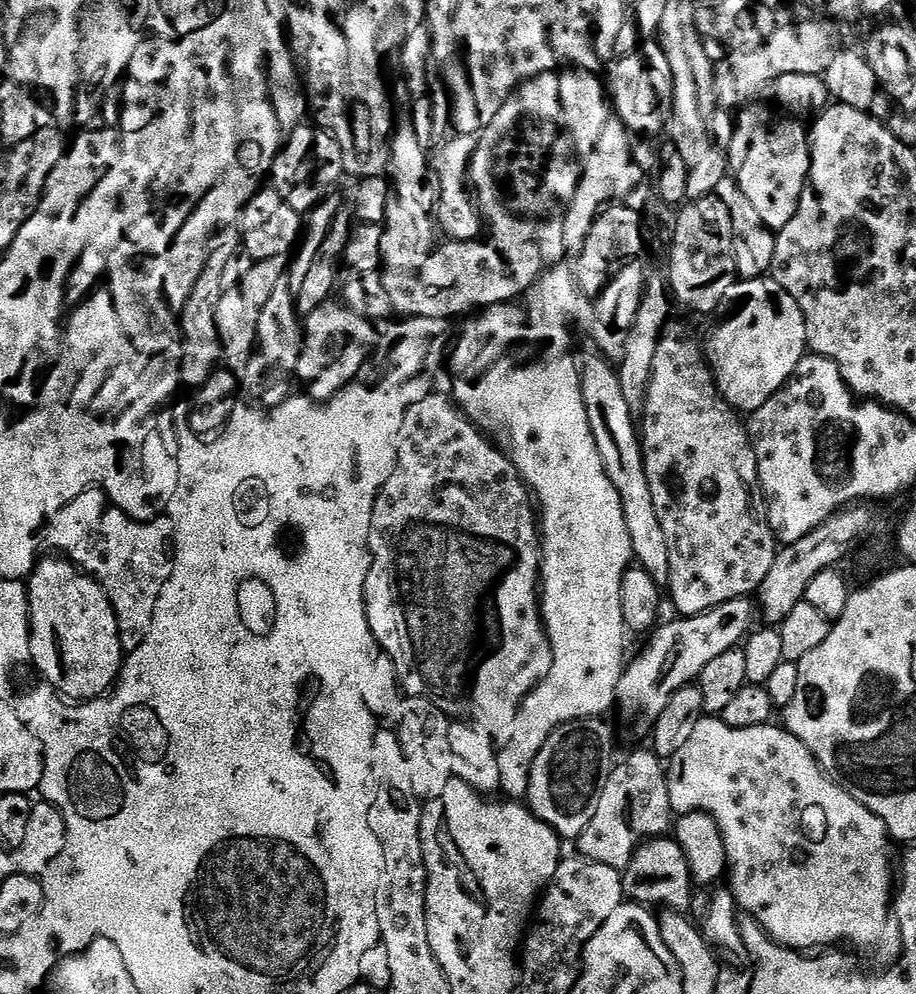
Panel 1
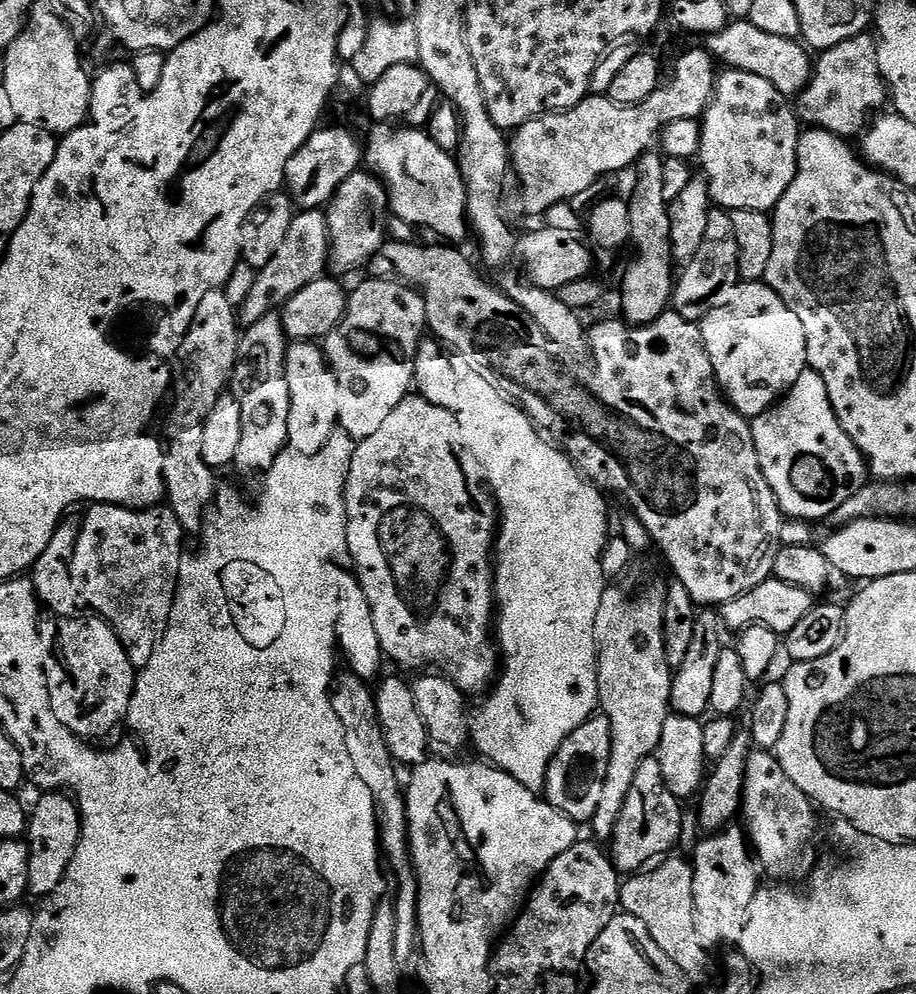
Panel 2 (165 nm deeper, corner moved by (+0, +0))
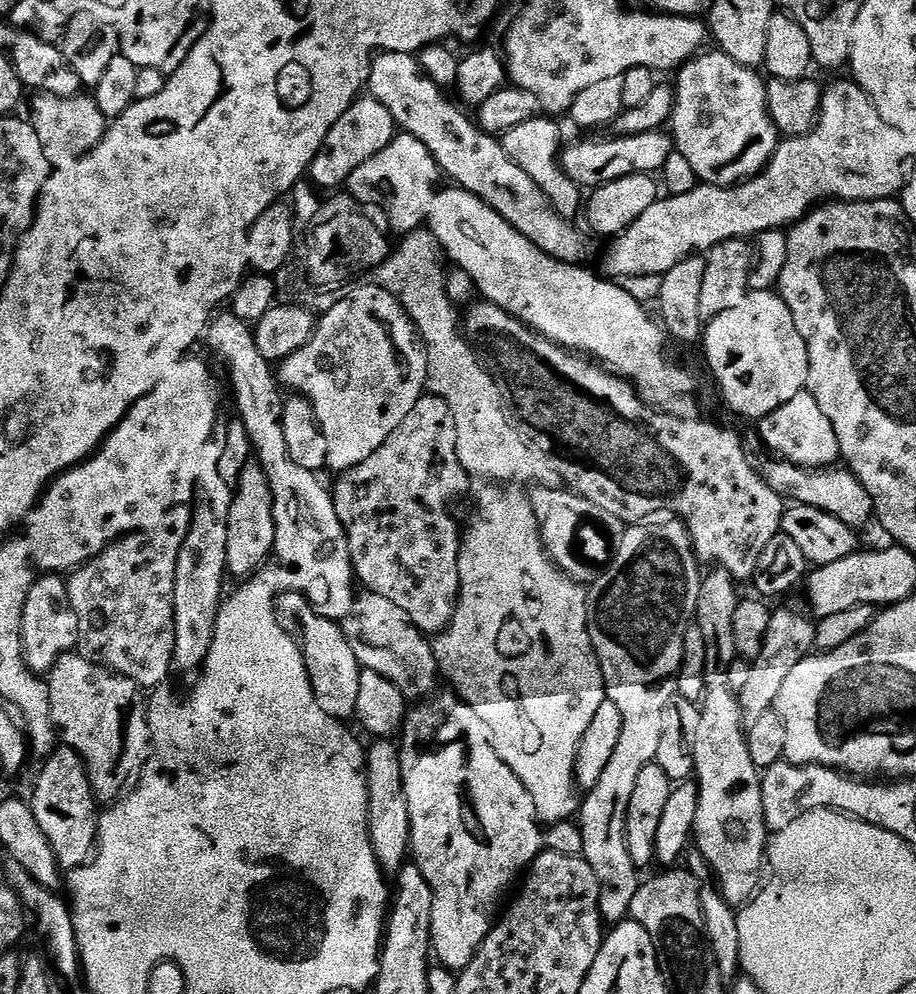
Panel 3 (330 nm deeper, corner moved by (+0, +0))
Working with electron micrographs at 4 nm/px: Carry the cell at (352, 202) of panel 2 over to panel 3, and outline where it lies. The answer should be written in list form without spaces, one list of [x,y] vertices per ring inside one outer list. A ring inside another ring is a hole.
[[[397,134],[390,146],[386,146],[386,150],[362,162],[362,166],[358,166],[358,170],[350,174],[346,192],[361,206],[373,204],[374,207],[381,208],[388,215],[387,227],[393,233],[407,234],[421,227],[431,217],[432,204],[436,201],[436,193],[441,184],[442,173],[430,150],[426,150],[426,146],[418,142],[418,138]]]

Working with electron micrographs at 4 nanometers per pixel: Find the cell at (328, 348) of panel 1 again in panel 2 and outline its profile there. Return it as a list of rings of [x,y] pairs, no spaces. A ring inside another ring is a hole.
[[[316,342],[289,343],[286,354],[286,376],[290,386],[290,426],[288,448],[298,454],[313,456],[326,446],[326,442],[337,431],[340,415],[340,387],[338,378],[332,373],[323,347]]]

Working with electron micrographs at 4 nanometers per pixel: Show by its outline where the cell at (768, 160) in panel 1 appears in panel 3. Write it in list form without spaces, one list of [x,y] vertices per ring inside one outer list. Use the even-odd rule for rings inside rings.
[[[711,50],[712,52],[705,51],[703,54],[697,54],[684,65],[683,68],[679,69],[675,73],[674,79],[674,95],[675,104],[672,110],[672,116],[670,119],[670,135],[674,141],[675,151],[682,154],[682,158],[686,158],[686,162],[690,162],[690,167],[694,170],[697,181],[713,184],[719,188],[730,188],[733,184],[742,184],[746,180],[752,179],[754,176],[760,175],[763,172],[764,167],[772,161],[772,155],[776,153],[776,146],[778,143],[778,133],[774,122],[770,118],[768,113],[768,107],[766,106],[766,80],[763,75],[759,76],[759,71],[746,68],[734,62],[725,52],[719,50]]]

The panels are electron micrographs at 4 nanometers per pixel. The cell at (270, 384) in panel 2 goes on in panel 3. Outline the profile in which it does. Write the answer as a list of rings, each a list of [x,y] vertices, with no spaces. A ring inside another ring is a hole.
[[[250,462],[242,470],[242,474],[232,493],[230,506],[229,533],[227,535],[226,562],[227,575],[248,578],[267,556],[273,555],[275,546],[274,506],[272,505],[271,486],[267,481],[263,466]]]

